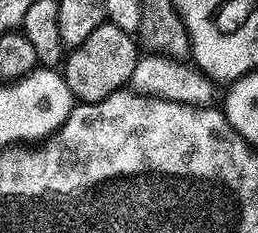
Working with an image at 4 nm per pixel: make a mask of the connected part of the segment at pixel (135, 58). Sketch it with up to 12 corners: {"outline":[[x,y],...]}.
{"outline":[[109,22],[69,49],[75,101],[100,102],[133,81],[140,44]]}

